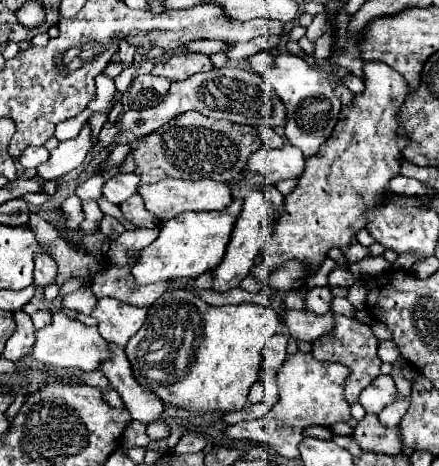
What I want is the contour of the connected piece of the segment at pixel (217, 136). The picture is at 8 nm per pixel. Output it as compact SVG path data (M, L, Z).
M186 112L166 122L160 130L130 142L130 146L130 156L138 166L136 174L142 178L140 184L154 184L160 178L210 178L216 182L228 182L240 176L246 160L262 148L262 140L258 130L252 126L212 120L198 112Z

